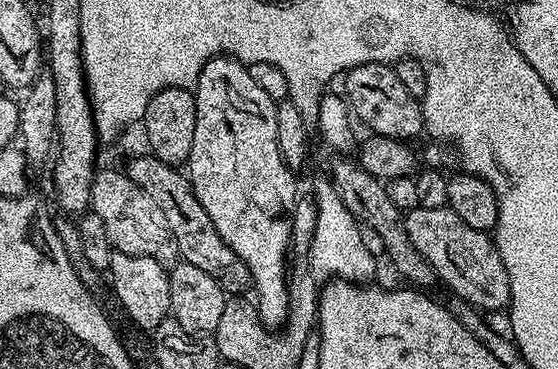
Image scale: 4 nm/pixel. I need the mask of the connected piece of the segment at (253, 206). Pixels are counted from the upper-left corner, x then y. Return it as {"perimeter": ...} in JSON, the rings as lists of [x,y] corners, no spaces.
{"perimeter":[[[228,55],[211,56],[210,61],[200,70],[198,83],[193,89],[194,101],[196,102],[196,134],[192,134],[192,150],[188,161],[188,175],[190,184],[194,188],[196,198],[200,198],[200,206],[208,210],[208,218],[212,218],[212,224],[216,226],[216,232],[230,249],[235,252],[248,266],[250,271],[250,282],[252,285],[253,299],[256,301],[259,316],[262,322],[271,329],[278,330],[286,323],[286,317],[289,314],[289,286],[287,284],[288,273],[288,253],[291,246],[290,219],[291,211],[295,205],[296,197],[299,195],[298,188],[294,185],[295,173],[284,162],[280,154],[280,146],[276,142],[276,114],[278,113],[278,104],[256,86],[256,81],[252,78],[249,67],[240,60]]]}

